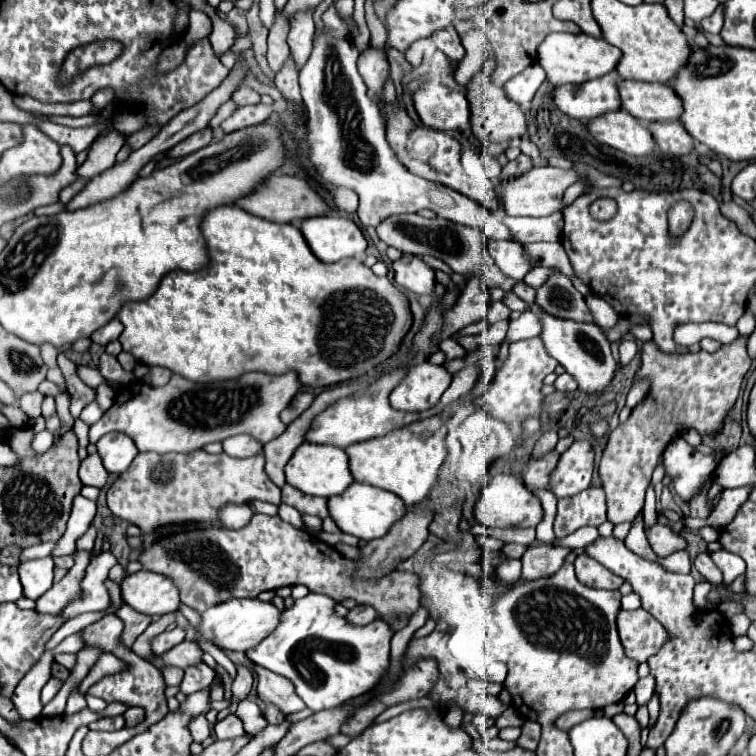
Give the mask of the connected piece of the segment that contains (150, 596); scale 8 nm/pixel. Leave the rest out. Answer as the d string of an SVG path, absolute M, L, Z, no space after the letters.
M135 572L129 574L123 580L121 586L121 594L123 600L127 604L131 604L137 612L143 614L169 614L169 612L177 612L181 606L181 598L179 598L179 588L175 586L175 582L171 582L171 578L155 574L155 572Z

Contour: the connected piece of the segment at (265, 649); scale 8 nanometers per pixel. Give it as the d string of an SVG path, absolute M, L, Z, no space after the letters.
M309 592L305 598L295 600L293 608L283 612L279 626L245 656L295 684L297 696L313 710L329 710L345 704L375 688L385 670L389 668L389 642L391 628L383 620L367 626L351 626L345 618L335 614L335 600Z

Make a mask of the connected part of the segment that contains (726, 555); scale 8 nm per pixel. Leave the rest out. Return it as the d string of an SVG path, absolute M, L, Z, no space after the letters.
M717 550L717 552L711 552L711 560L715 562L715 566L723 572L723 583L725 589L728 589L728 586L737 578L737 576L741 576L743 572L745 572L745 562L743 562L743 558L739 558L737 554L731 554L731 552L727 552L727 550Z

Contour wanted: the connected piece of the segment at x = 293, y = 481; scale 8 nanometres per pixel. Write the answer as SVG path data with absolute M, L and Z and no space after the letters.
M303 442L295 450L293 458L289 460L289 464L285 468L285 476L287 476L287 482L291 486L299 488L301 492L311 494L311 496L325 496L325 498L343 494L347 490L347 486L353 484L353 474L351 474L351 468L349 468L347 452L339 446L333 446L333 444Z

